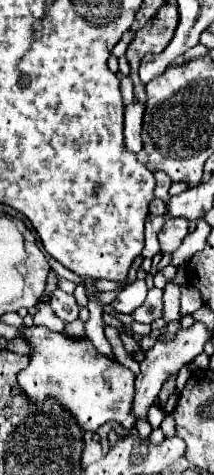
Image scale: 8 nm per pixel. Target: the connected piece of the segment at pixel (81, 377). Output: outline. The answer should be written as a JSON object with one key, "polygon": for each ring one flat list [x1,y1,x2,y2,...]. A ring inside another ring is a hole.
{"polygon":[[28,327,24,331,24,339,30,343,34,355,30,357,30,365,18,375,18,383,32,401,42,403,46,397,58,399,76,417,82,431,98,431,108,421,118,421,126,429,132,429,136,425,136,417,132,415,134,373,130,369,100,355,96,351,96,347,92,345,92,341,88,341,88,339,76,339,74,341,74,339,68,339,60,333,46,329,46,327]]}

